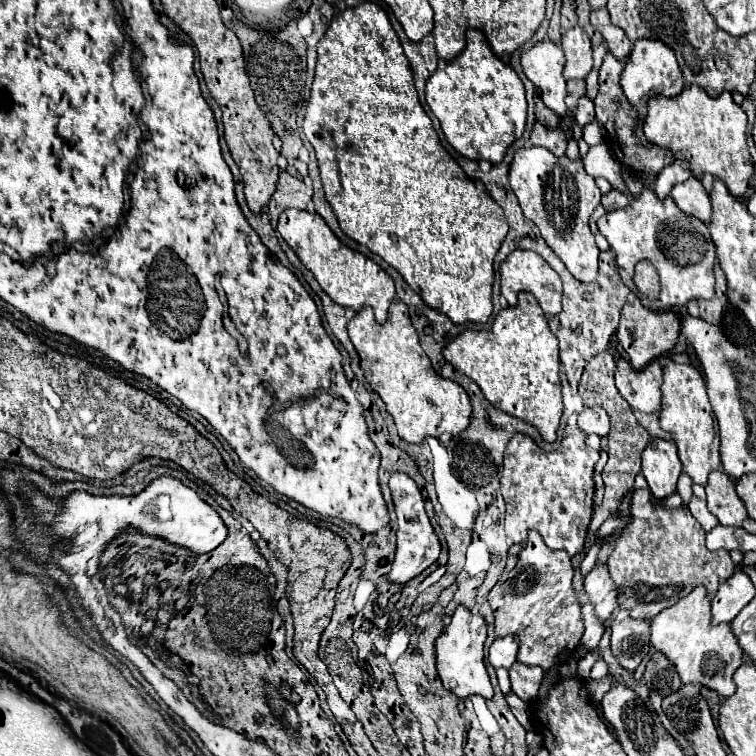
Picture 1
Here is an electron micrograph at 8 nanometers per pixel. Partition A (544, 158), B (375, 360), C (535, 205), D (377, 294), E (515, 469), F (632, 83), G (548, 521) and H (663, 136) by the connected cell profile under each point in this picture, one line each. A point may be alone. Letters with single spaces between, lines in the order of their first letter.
A C
B
D
E G
F
H

